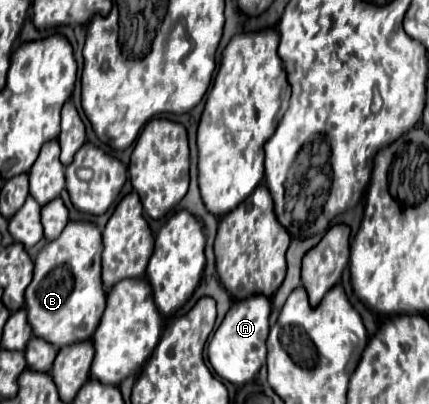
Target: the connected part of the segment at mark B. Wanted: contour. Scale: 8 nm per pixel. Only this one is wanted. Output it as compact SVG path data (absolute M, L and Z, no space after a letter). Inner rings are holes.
M68 222L62 234L48 242L36 262L34 280L26 288L28 322L34 336L64 348L72 342L90 340L106 308L106 292L100 280L102 234L92 222Z

